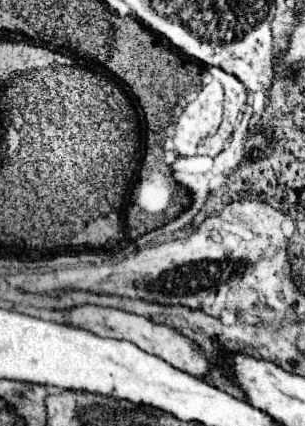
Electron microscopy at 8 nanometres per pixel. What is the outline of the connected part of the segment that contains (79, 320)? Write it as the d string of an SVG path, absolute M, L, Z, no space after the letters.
M77 305L77 307L65 309L63 313L67 317L67 325L69 327L81 327L81 329L87 329L87 331L99 335L99 337L113 337L113 339L131 341L139 349L143 349L145 353L151 353L151 355L167 361L171 367L175 367L179 371L185 371L185 373L191 373L195 377L205 375L209 371L209 367L211 367L207 357L201 351L197 351L187 337L179 335L171 327L155 325L155 323L151 323L145 317L131 315L131 313L121 311L121 309L113 309L113 307L99 307L99 305Z

